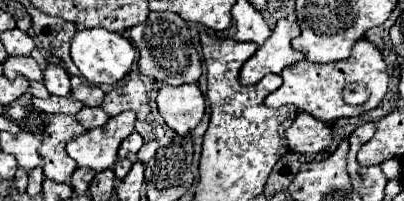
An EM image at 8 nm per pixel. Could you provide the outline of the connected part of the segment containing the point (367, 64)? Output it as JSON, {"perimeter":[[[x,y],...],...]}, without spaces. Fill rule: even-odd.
{"perimeter":[[[366,38],[358,40],[358,44],[354,44],[350,58],[340,60],[340,62],[330,62],[330,64],[314,64],[308,60],[302,60],[298,64],[286,66],[282,70],[282,78],[284,84],[274,90],[272,94],[266,96],[266,106],[268,108],[280,108],[284,104],[294,104],[298,110],[304,110],[308,114],[312,114],[314,118],[322,120],[322,122],[334,122],[338,118],[348,118],[348,116],[360,116],[372,108],[378,106],[378,102],[384,98],[386,90],[388,90],[388,70],[386,70],[386,62],[380,54],[380,50],[368,42]],[[350,82],[360,82],[368,88],[370,96],[362,106],[348,106],[342,98],[342,90],[346,84]]]}

